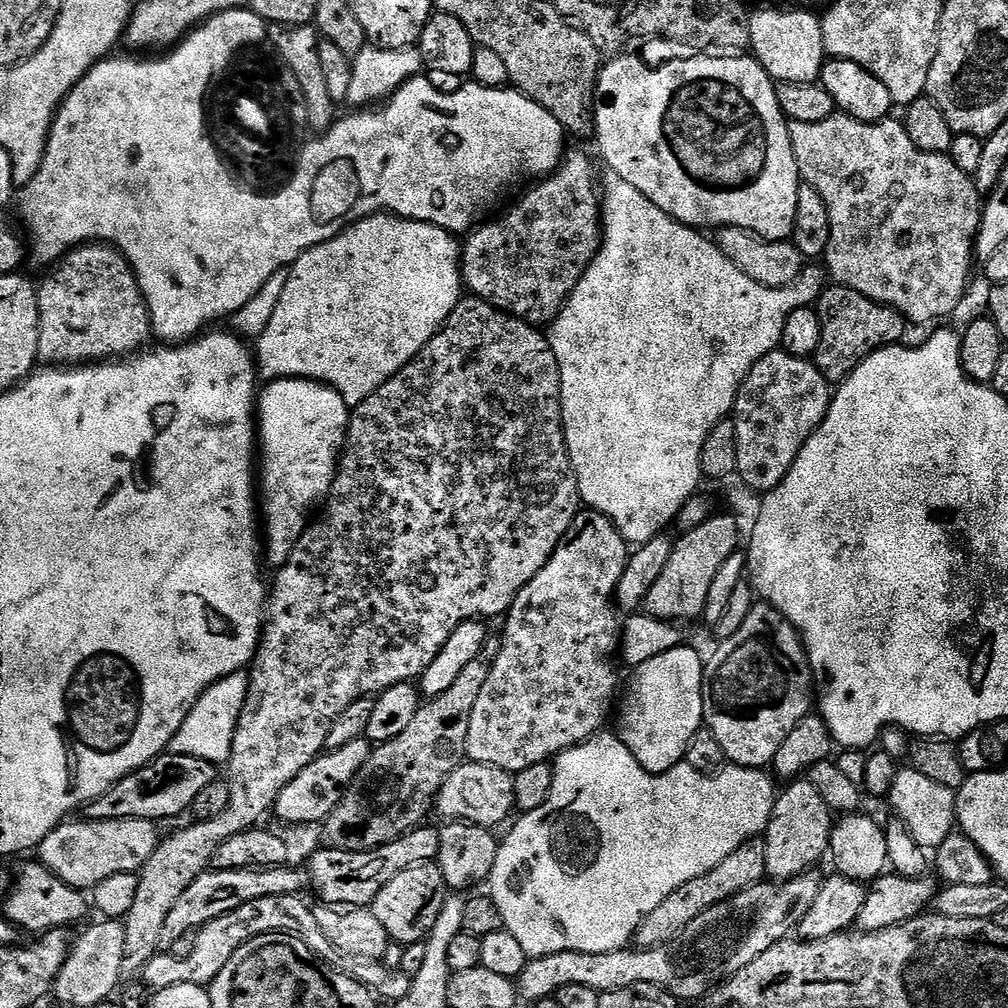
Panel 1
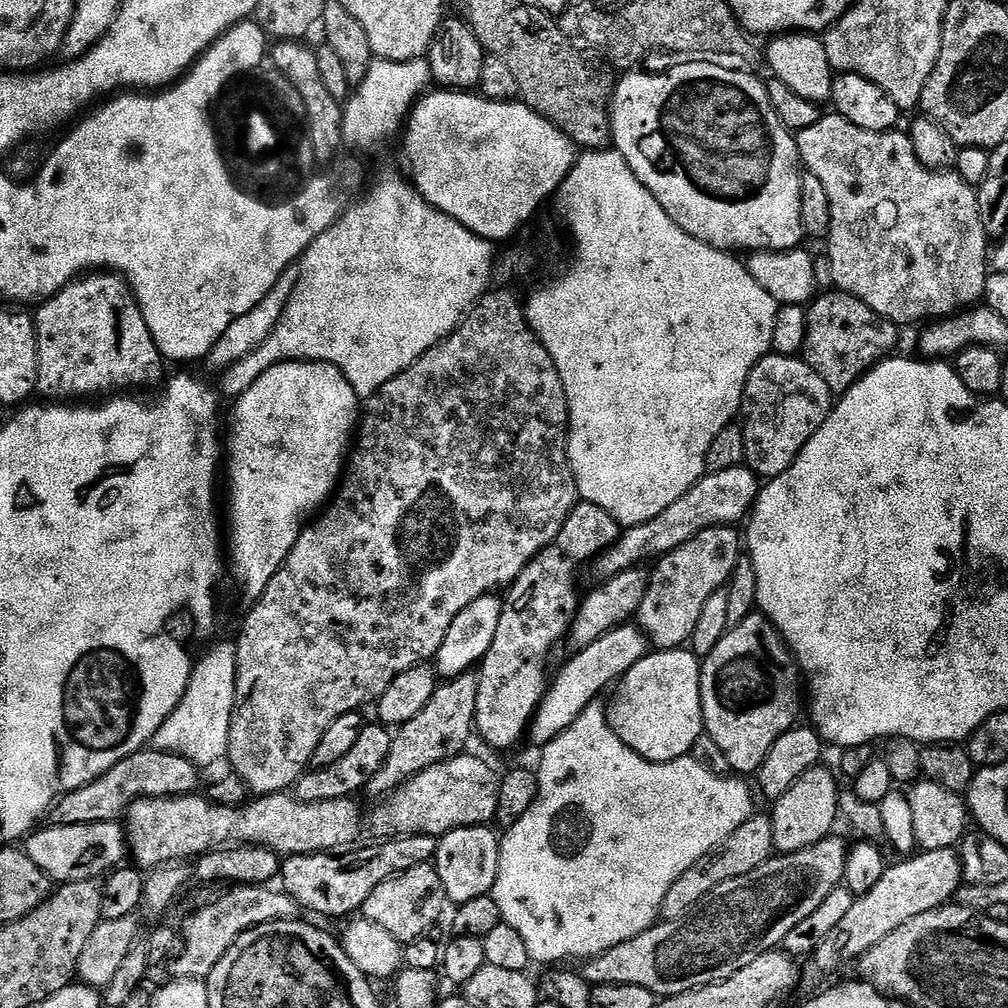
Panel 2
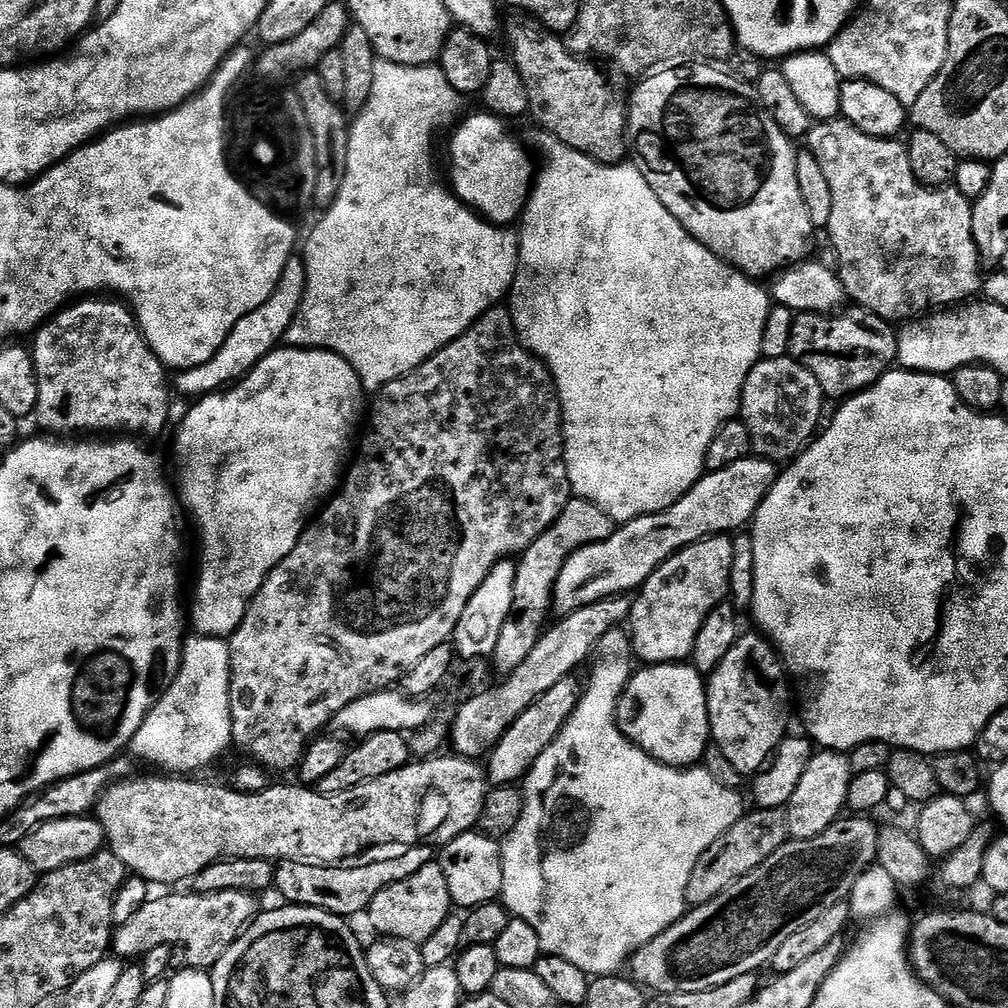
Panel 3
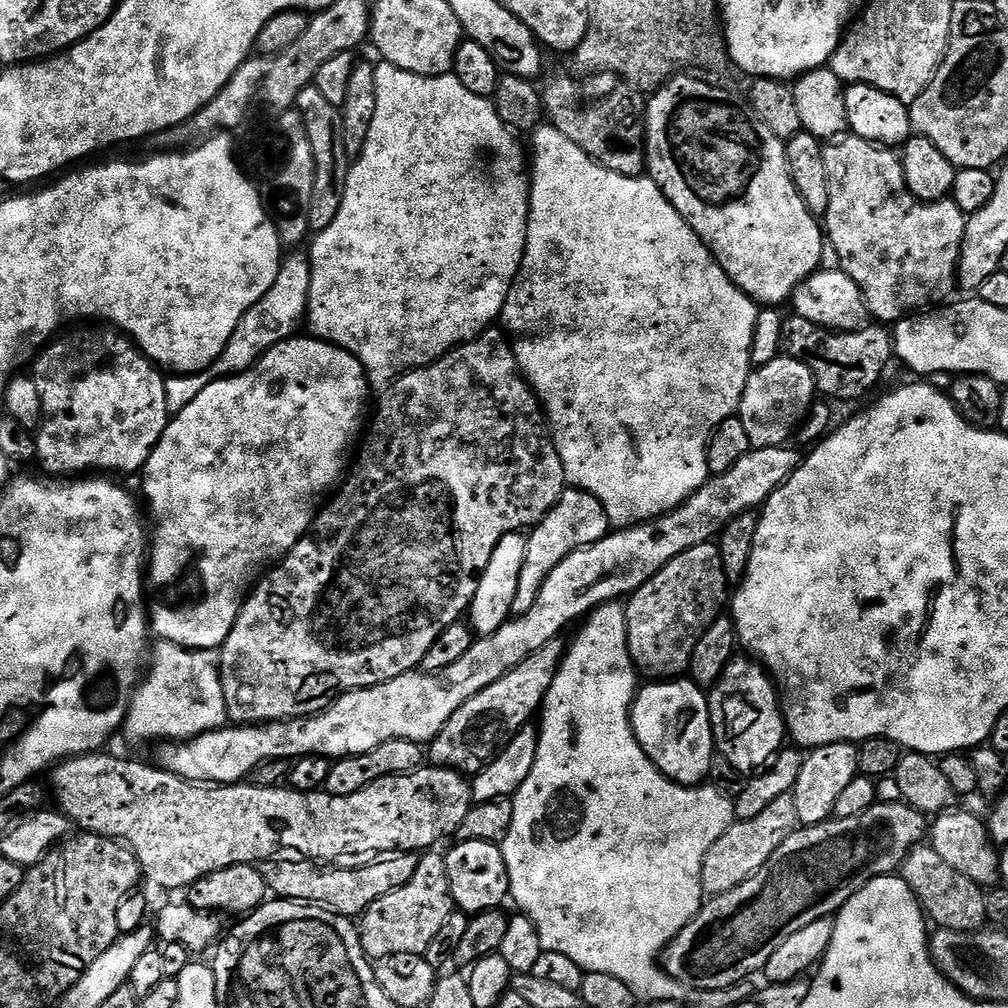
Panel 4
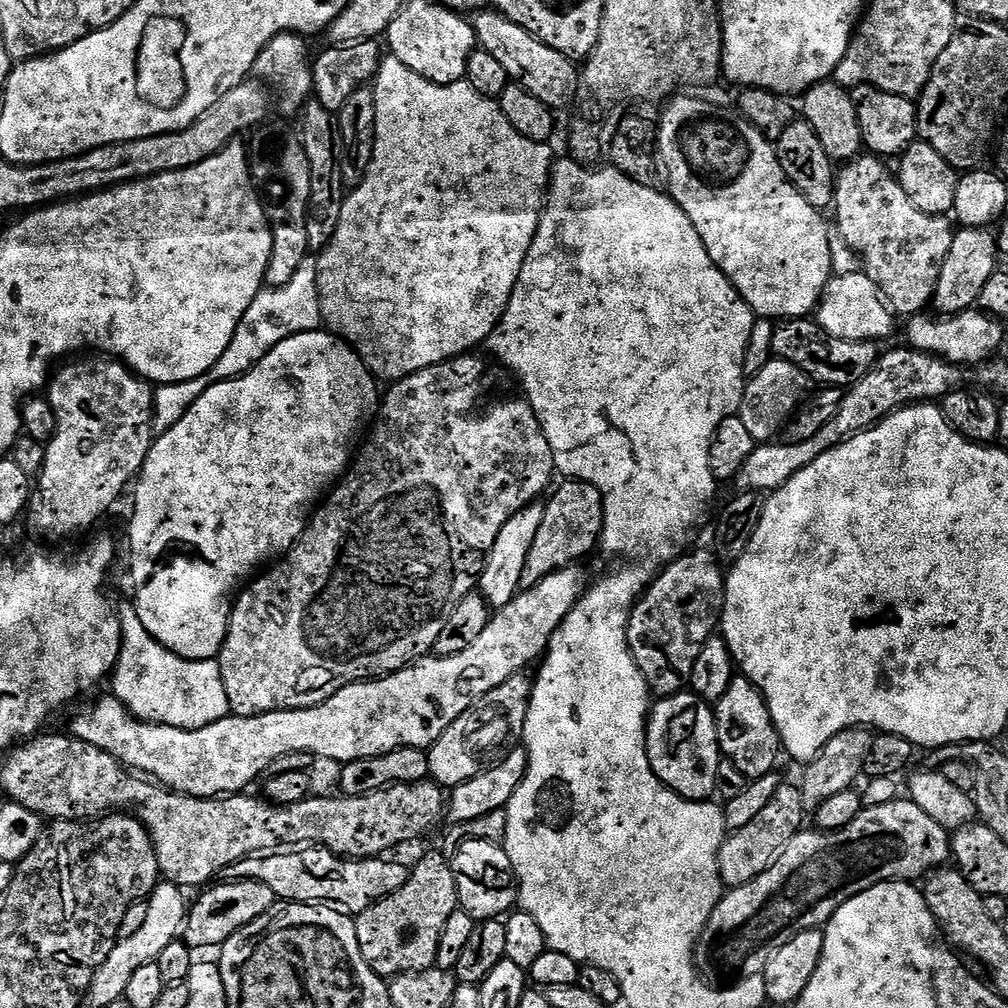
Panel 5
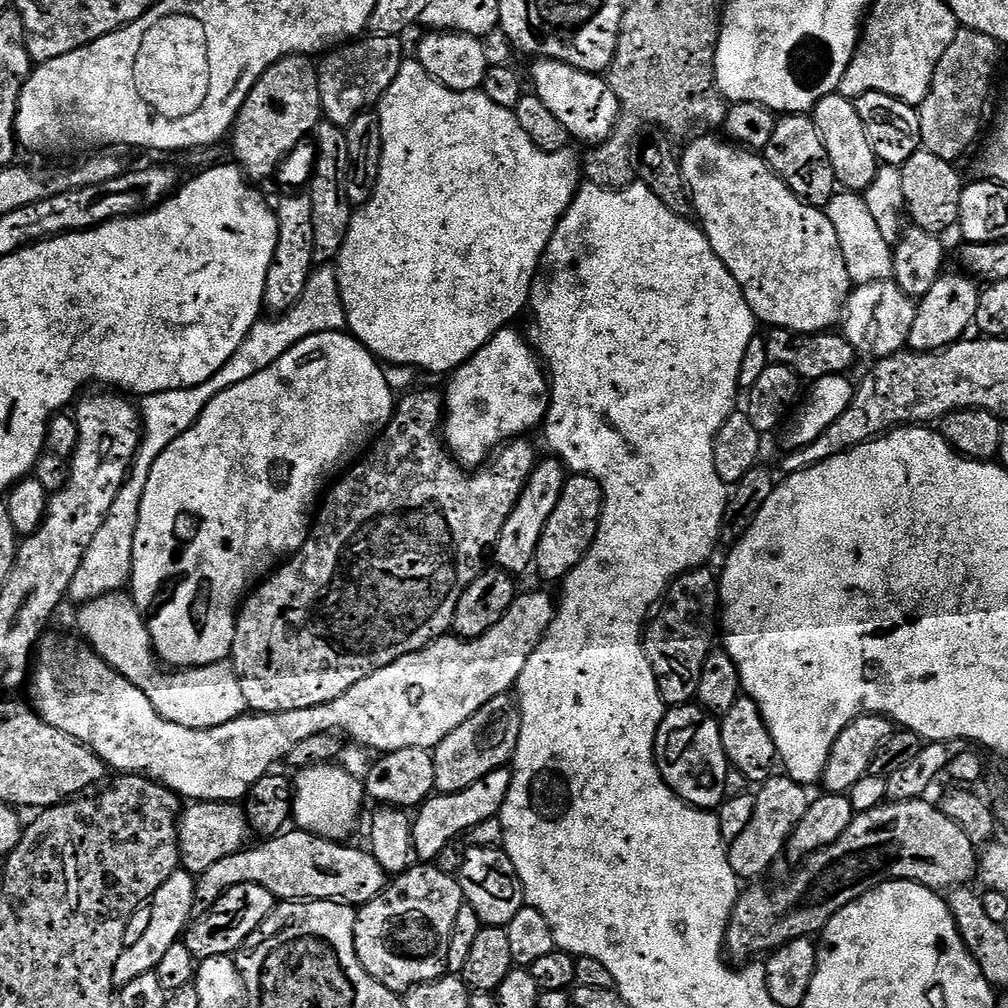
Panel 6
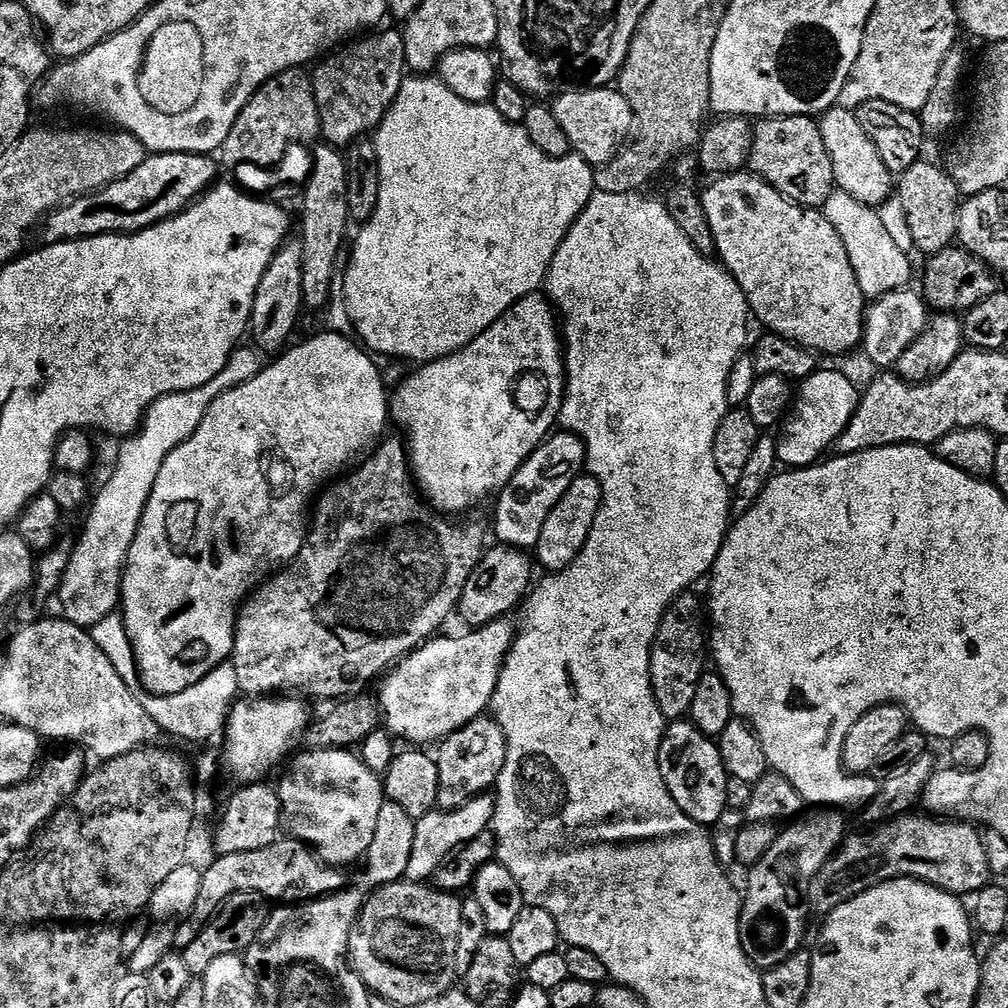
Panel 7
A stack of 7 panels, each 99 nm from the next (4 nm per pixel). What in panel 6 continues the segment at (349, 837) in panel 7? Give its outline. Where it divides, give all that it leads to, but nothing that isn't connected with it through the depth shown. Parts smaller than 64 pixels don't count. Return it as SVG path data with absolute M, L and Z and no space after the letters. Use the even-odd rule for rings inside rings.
M339 763L311 764L291 777L292 820L301 832L312 832L325 840L347 841L366 805L366 793L358 775L339 768Z

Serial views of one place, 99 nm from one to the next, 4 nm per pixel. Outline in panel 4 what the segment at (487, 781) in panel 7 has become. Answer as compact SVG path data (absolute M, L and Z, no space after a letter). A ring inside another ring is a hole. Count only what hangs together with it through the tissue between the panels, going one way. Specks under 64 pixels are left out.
M557 638L546 642L546 646L534 650L530 658L518 662L514 670L502 674L498 682L486 686L470 702L458 706L450 722L427 745L426 756L435 767L453 768L456 772L471 778L481 772L490 761L499 756L503 748L514 739L522 729L529 727L528 720L544 707L544 699L554 682L564 660L566 644Z

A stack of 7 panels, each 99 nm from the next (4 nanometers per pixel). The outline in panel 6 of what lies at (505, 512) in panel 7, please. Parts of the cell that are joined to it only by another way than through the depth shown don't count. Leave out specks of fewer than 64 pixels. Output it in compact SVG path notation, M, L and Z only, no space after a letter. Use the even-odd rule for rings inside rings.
M555 458L541 459L530 478L524 483L522 494L510 514L510 518L504 520L500 531L500 538L494 545L496 552L495 563L509 574L524 572L533 567L536 551L538 550L538 538L542 530L546 530L546 522L550 522L550 514L554 514L554 506L558 506L558 498L562 498L562 486L566 479L566 469Z

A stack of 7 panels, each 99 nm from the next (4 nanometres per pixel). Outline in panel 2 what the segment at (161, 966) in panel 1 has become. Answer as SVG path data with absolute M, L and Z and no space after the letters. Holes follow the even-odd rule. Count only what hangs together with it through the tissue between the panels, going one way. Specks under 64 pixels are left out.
M242 884L232 886L227 889L225 896L217 898L213 904L208 904L205 908L198 909L192 916L188 917L184 924L184 932L182 928L182 944L188 947L188 952L184 952L172 964L171 975L176 978L206 978L214 970L214 966L218 966L218 962L222 962L222 958L226 954L226 950L230 950L230 946L234 946L234 942L238 942L238 938L242 938L242 934L246 934L246 930L257 928L263 924L269 924L275 920L290 920L297 915L298 905L287 892L277 891L275 887L265 886L262 884Z

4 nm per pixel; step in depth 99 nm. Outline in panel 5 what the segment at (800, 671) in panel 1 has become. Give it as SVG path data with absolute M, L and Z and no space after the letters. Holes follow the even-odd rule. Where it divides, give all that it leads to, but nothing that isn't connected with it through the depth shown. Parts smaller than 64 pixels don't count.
M743 674L733 675L726 694L715 701L714 711L723 759L734 762L734 766L738 766L738 770L742 770L749 780L773 775L777 771L776 763L782 757L782 745L768 704L756 684Z

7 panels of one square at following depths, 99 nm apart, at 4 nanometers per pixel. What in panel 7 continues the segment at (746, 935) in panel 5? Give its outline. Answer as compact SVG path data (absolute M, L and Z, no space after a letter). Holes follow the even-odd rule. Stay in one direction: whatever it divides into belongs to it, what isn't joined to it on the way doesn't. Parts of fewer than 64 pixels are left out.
M932 814L916 815L900 816L897 820L887 820L884 824L875 825L871 830L864 830L868 832L860 832L857 836L849 835L838 851L826 862L823 870L816 875L816 881L810 889L811 907L815 911L817 908L821 914L827 914L842 906L842 902L870 890L876 884L905 878L924 880L935 888L951 892L952 895L961 898L968 898L982 891L989 884L992 871L986 858L986 846L981 829L956 818L943 820Z

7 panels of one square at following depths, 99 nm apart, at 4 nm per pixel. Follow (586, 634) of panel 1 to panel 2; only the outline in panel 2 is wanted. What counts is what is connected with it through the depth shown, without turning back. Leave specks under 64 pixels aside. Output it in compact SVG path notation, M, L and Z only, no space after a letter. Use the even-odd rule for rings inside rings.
M577 503L558 538L543 548L507 589L494 642L490 642L490 650L478 665L480 681L474 732L490 747L512 748L529 735L534 714L550 683L548 655L563 636L565 639L569 635L572 620L580 608L582 596L576 593L576 575L583 564L591 565L616 543L621 531L602 506Z

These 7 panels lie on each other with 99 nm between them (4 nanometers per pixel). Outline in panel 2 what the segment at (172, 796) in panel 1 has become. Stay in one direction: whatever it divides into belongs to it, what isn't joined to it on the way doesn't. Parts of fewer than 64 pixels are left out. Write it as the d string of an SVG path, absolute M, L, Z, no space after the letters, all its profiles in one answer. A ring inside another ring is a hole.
M152 746L141 748L139 752L130 754L130 758L122 758L122 762L118 762L118 766L110 766L110 770L106 770L106 774L102 774L102 778L94 778L94 782L60 797L48 809L46 820L51 826L86 826L94 822L117 822L127 813L129 806L139 800L193 795L199 789L196 787L200 784L200 772L201 769L197 764L178 754L157 752Z

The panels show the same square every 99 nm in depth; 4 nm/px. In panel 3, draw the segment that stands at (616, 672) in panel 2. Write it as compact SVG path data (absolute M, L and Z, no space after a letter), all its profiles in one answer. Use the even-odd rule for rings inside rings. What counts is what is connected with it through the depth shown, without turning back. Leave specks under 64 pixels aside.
M575 675L562 678L550 690L546 690L546 694L542 694L542 698L538 698L538 702L530 706L530 710L518 714L518 722L514 722L514 726L506 730L506 734L496 743L487 757L486 771L493 785L515 785L523 781L534 766L534 762L538 762L538 758L546 750L546 746L550 746L550 742L558 738L562 726L566 726L570 714L574 712L574 706L580 700L582 684L581 681L579 684L576 679Z

